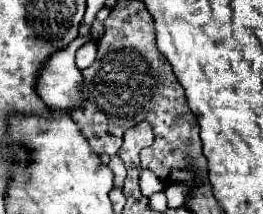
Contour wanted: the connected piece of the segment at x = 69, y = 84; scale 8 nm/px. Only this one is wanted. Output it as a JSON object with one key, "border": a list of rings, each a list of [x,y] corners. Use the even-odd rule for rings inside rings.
{"border":[[[76,36],[66,48],[62,48],[62,52],[54,52],[54,56],[42,66],[42,72],[38,72],[36,92],[50,108],[70,112],[80,104],[82,74],[74,64],[74,52],[90,40],[92,36]]]}

